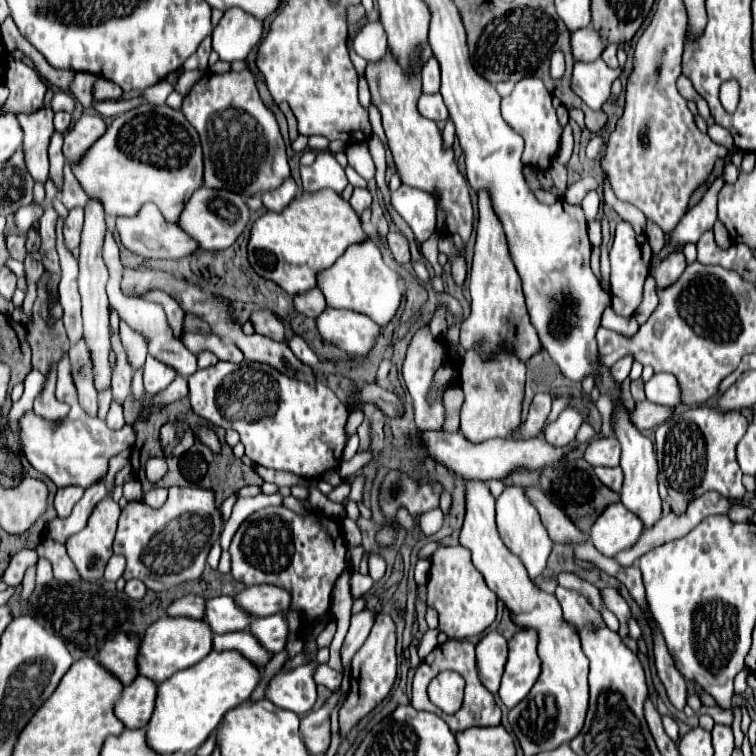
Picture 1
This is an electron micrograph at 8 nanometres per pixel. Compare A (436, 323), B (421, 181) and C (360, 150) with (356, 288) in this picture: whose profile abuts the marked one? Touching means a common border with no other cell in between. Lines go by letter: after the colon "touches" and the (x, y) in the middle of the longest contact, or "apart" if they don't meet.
A: apart
B: apart
C: apart

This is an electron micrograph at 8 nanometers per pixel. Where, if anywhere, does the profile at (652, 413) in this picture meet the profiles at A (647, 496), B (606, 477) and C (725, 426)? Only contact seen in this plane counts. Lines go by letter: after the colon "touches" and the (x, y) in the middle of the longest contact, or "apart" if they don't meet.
A: touches (632, 422)
B: apart
C: touches (664, 420)

